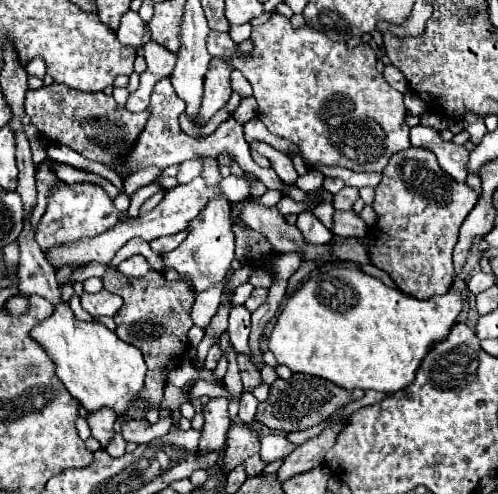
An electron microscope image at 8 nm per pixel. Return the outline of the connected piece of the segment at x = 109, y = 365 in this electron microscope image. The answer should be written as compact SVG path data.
M58 303L54 305L54 313L30 331L30 337L38 341L46 355L52 359L54 375L88 411L110 407L122 415L126 407L136 401L146 375L142 353L118 339L116 333L106 329L102 323L80 321L74 317L68 303Z

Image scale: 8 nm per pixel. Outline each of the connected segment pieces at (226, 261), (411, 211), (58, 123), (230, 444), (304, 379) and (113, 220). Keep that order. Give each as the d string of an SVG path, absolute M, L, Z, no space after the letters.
M212 197L206 207L190 221L188 225L188 237L170 253L162 255L166 267L176 269L182 277L190 279L196 287L196 291L204 291L208 287L214 287L216 283L224 281L228 277L230 263L234 259L234 233L232 233L232 215L230 215L230 203L226 197Z
M410 147L396 153L384 169L382 183L376 187L372 207L378 215L378 227L374 225L368 233L374 241L368 261L388 273L402 293L416 299L448 293L454 275L452 249L458 241L458 229L476 201L478 193L442 171L430 149Z
M52 83L44 85L40 89L30 89L26 93L26 103L24 111L30 117L32 125L38 127L40 135L44 135L50 143L66 145L72 151L80 153L82 157L90 161L98 161L106 165L108 169L116 171L126 179L132 171L122 167L124 157L134 149L134 141L138 141L138 133L144 129L150 111L142 113L130 113L124 107L120 107L112 95L106 93L86 93L86 91L76 91L70 89L68 85L62 83Z
M234 421L230 431L226 431L222 473L228 475L238 465L244 465L248 477L260 475L266 467L260 457L260 433L242 421Z
M294 373L292 379L288 379L288 381L284 381L284 379L274 381L274 385L270 387L270 397L258 405L256 419L272 431L284 431L284 433L302 431L302 429L308 429L308 427L314 427L314 425L326 421L338 409L342 409L350 401L360 399L362 395L364 395L362 389L346 391L346 389L334 385L332 381L314 377L314 375Z
M62 183L54 193L50 193L50 205L46 205L46 213L42 215L42 221L38 223L38 233L36 241L44 253L48 249L68 243L68 241L78 241L82 237L96 237L110 227L114 227L120 219L120 213L116 211L112 199L108 193L94 183Z

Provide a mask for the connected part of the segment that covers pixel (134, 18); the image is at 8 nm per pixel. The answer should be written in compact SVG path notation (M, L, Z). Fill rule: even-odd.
M126 11L120 19L120 27L116 29L116 37L124 45L132 45L138 49L142 43L142 35L144 35L144 23L140 15L136 11Z

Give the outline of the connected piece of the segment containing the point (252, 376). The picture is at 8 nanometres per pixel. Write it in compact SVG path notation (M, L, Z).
M238 355L238 369L240 369L242 383L244 383L244 391L252 391L254 387L258 387L262 383L260 371L248 359L244 359L242 355Z

